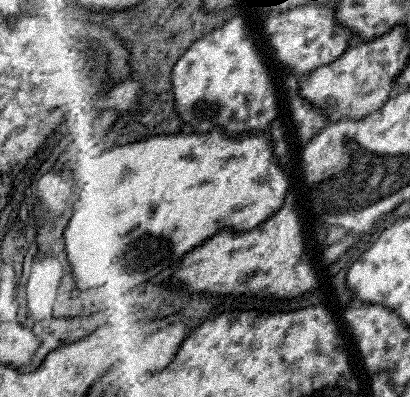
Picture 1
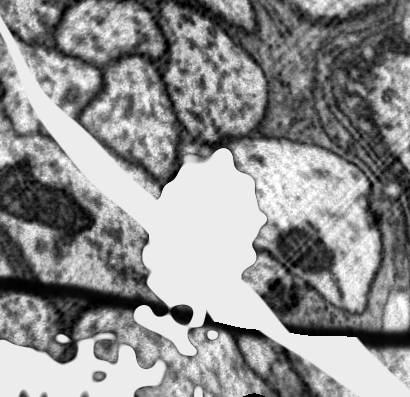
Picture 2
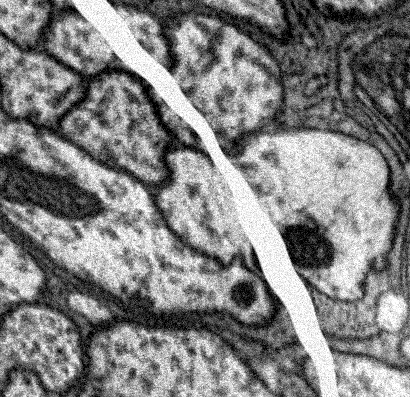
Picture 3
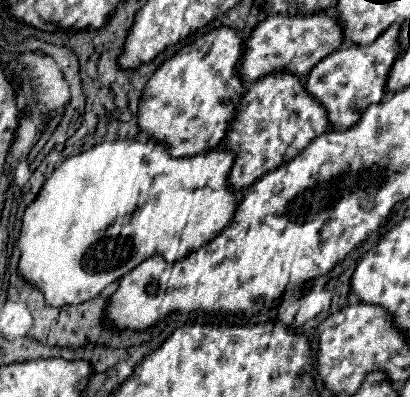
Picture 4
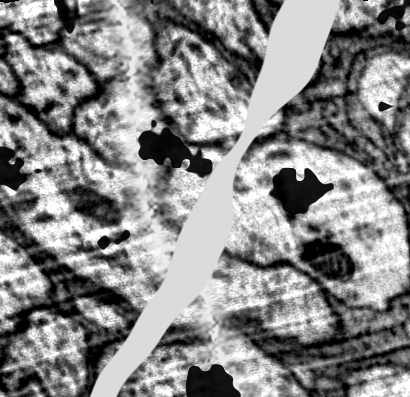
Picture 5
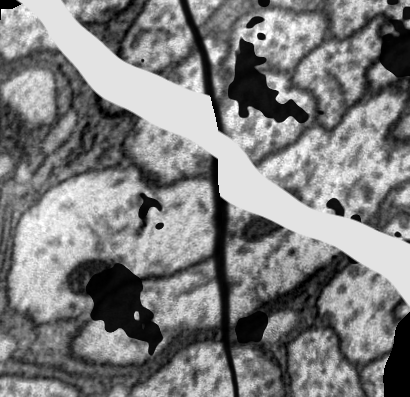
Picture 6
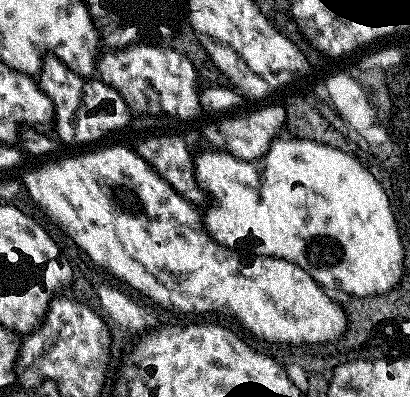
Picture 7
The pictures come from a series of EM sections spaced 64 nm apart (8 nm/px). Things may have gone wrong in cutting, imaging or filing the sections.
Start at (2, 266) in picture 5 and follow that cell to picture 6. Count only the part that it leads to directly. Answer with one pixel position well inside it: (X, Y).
(360, 302)

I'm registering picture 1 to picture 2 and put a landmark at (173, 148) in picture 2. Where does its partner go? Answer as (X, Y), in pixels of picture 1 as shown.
(274, 148)

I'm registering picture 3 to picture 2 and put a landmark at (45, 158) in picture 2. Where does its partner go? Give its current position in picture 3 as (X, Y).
(38, 143)

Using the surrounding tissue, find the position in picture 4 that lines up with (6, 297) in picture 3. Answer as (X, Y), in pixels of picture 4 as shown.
(397, 294)

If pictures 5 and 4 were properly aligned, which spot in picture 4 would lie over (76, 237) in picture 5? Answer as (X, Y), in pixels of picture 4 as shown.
(316, 238)

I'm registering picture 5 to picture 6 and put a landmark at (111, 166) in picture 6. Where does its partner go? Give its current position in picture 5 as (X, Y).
(304, 144)

